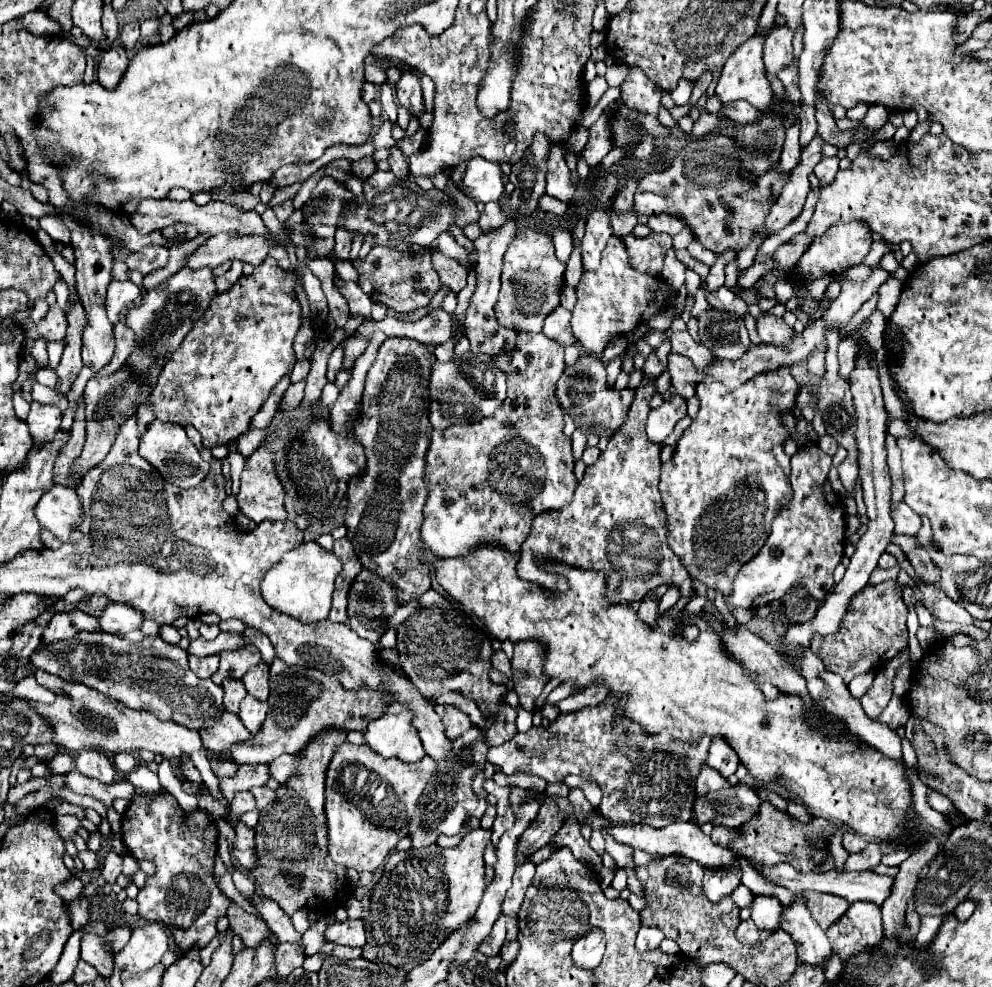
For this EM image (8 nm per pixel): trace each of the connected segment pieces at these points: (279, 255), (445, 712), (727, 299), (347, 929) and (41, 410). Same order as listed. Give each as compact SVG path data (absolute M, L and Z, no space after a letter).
M276 246L270 249L268 256L274 258L278 266L280 266L281 268L288 268L289 265L288 254L282 246Z
M436 704L434 708L436 708L436 714L442 718L442 722L444 722L444 726L446 726L448 738L452 738L452 740L454 740L456 736L464 734L464 732L472 726L470 718L468 718L462 710L456 710L456 708L450 706L450 704Z
M722 286L722 288L718 288L716 292L708 294L708 302L710 302L714 308L732 312L732 314L736 314L736 316L740 316L740 318L744 318L744 316L746 316L746 310L748 310L748 304L746 304L740 296L736 296L734 292L730 292L726 286Z
M344 920L344 922L334 922L326 930L326 940L344 944L344 946L364 946L368 938L368 928L364 920Z
M32 400L30 404L30 414L28 414L28 426L30 434L34 438L34 444L44 444L54 438L56 428L60 426L62 412L58 410L58 420L54 420L54 406L52 404L42 404Z

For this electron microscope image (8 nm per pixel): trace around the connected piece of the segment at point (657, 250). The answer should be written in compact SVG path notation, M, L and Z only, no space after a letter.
M628 234L622 240L624 244L628 244L626 248L628 248L630 265L633 268L661 277L666 250L672 248L672 236L650 234L646 238L636 238L634 234Z

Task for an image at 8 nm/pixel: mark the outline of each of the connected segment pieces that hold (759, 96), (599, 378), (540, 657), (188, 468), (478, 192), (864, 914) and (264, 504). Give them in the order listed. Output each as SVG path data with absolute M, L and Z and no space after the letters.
M766 28L762 32L756 32L754 36L750 36L744 44L740 44L740 48L726 60L718 86L716 86L716 96L720 98L722 104L728 102L736 102L736 100L746 100L752 106L756 106L762 114L768 112L768 108L772 108L774 104L774 94L772 94L772 86L766 78L766 70L764 70L764 60L762 60L762 46L766 40L766 34L772 28Z
M580 356L576 366L566 368L566 376L562 376L560 390L556 396L562 404L562 408L574 416L576 426L582 426L586 430L590 430L590 426L596 426L598 434L602 430L604 434L610 436L614 430L618 430L622 426L624 416L634 400L634 390L622 390L622 392L608 390L606 388L606 370L604 370L600 358Z
M522 640L520 644L514 644L512 682L520 698L520 706L530 712L534 710L536 698L548 684L548 676L542 674L544 658L546 648L538 640Z
M162 420L150 422L146 426L142 438L140 438L138 452L140 452L140 456L144 456L144 460L148 460L164 476L164 480L168 480L170 484L176 484L180 488L198 486L200 480L210 470L210 464L202 460L200 452L190 442L190 438L186 436L186 432L184 432L184 428L180 424L168 424L168 422L162 422Z
M480 156L472 158L466 166L466 174L464 180L460 182L460 188L472 200L480 200L484 204L496 202L504 192L500 164L482 160Z
M868 902L850 904L848 912L828 928L828 940L832 940L832 950L842 958L850 960L860 952L868 952L884 938L880 908Z
M258 448L256 452L252 452L246 458L244 464L244 472L242 472L242 480L240 480L240 492L238 492L238 506L240 510L252 518L254 522L262 522L262 520L280 520L284 522L288 518L288 512L284 508L284 484L280 482L280 476L274 470L276 460L274 454L268 448Z

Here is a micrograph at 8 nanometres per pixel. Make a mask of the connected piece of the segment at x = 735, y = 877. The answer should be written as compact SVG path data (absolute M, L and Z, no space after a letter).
M728 868L728 872L704 872L704 880L702 880L702 890L704 894L712 900L718 902L722 896L732 894L732 890L740 884L740 872L732 872L732 868Z

